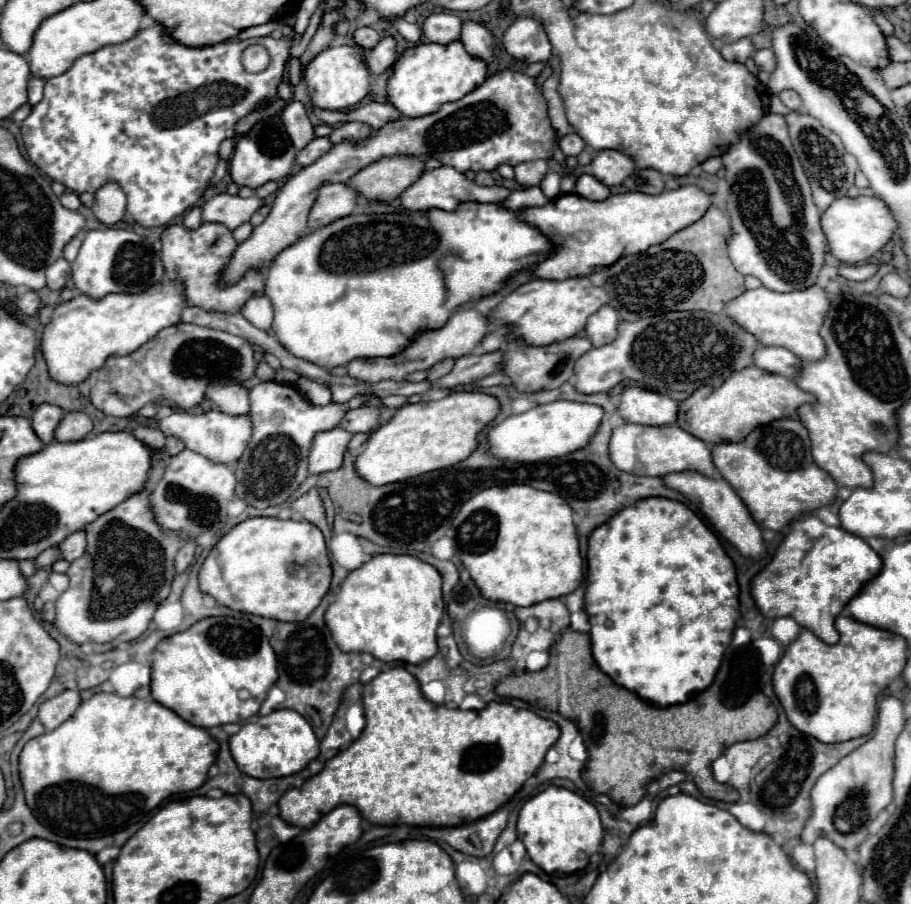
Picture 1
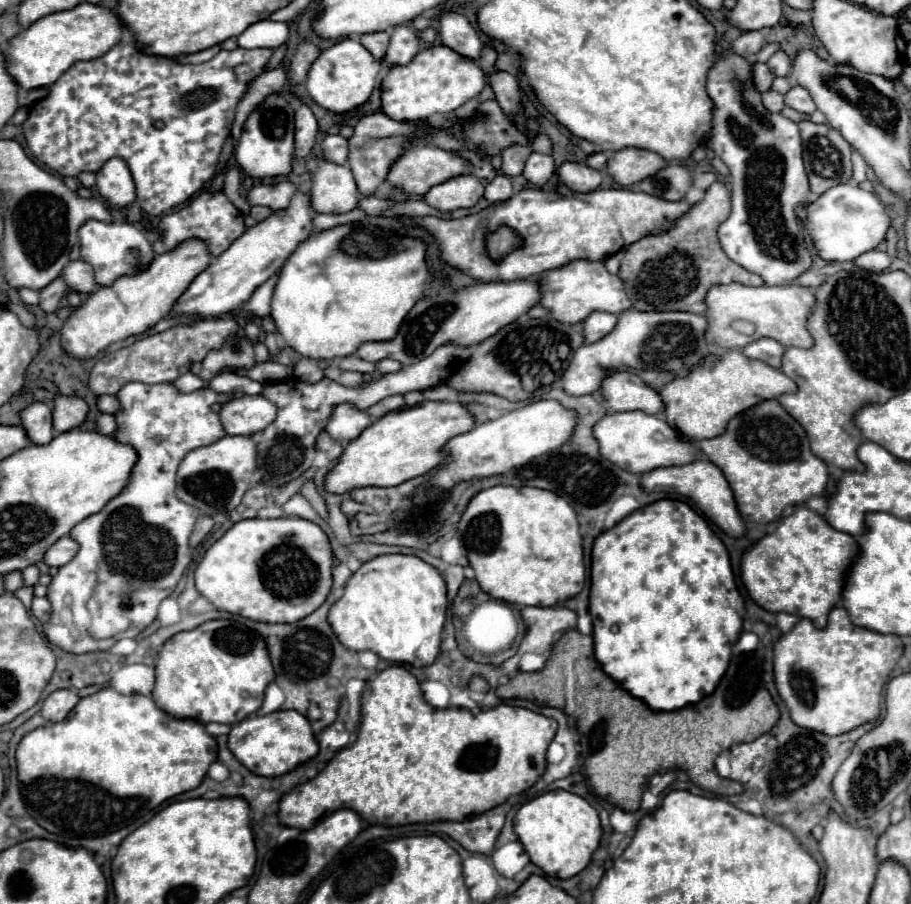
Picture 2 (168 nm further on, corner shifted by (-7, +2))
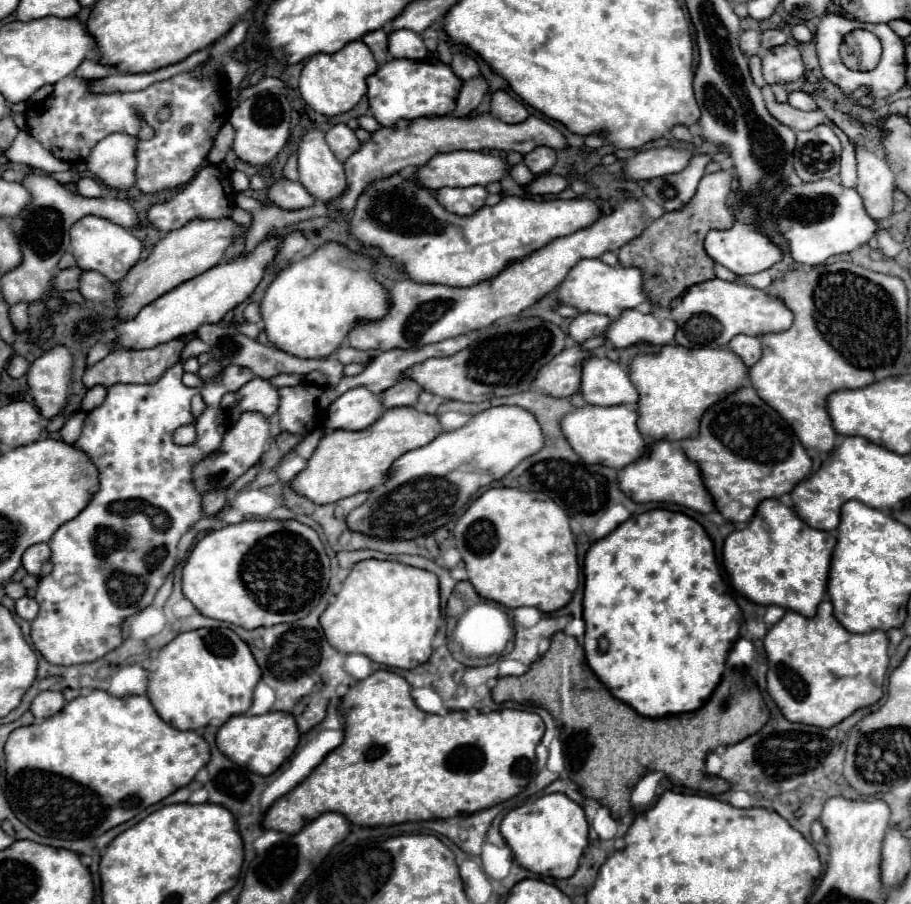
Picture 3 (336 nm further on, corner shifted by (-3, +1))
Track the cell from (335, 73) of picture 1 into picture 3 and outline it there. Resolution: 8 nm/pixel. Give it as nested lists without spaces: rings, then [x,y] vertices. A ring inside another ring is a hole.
[[[354,40],[334,54],[312,56],[302,68],[298,88],[304,102],[312,110],[326,116],[336,116],[352,110],[360,102],[360,98],[366,94],[366,78],[374,74],[374,70],[378,70],[378,64],[372,52],[362,40]]]

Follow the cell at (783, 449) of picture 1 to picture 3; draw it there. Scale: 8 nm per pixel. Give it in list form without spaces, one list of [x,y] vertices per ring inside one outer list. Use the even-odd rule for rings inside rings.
[[[750,384],[710,406],[700,418],[700,434],[680,440],[680,448],[698,466],[716,512],[734,524],[746,524],[762,500],[788,494],[794,482],[806,478],[812,468],[812,460],[792,428],[784,424],[774,408],[756,396]]]

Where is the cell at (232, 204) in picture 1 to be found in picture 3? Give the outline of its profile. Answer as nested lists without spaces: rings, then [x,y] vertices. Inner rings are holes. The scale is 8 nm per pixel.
[[[290,180],[272,184],[268,190],[268,198],[284,210],[300,210],[316,204],[316,198],[300,182],[290,182]]]

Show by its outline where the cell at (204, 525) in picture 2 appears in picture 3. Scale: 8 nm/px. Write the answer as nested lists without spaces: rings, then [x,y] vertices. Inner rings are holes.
[[[218,488],[218,490],[206,492],[204,498],[202,498],[204,514],[206,516],[214,516],[216,512],[220,512],[224,508],[224,502],[226,502],[226,488]]]

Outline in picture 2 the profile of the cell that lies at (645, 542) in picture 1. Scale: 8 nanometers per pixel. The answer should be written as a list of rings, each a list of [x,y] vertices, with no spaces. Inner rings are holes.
[[[660,499],[656,503],[650,503],[628,517],[624,517],[618,525],[612,529],[600,533],[594,539],[594,549],[592,549],[592,569],[590,569],[590,615],[594,623],[594,655],[604,673],[608,673],[622,689],[626,689],[632,697],[642,699],[650,709],[654,711],[676,711],[682,709],[690,703],[698,703],[702,697],[710,695],[722,675],[726,673],[730,655],[732,655],[732,645],[736,643],[740,631],[742,631],[742,615],[744,615],[744,601],[736,589],[732,565],[730,565],[730,555],[724,547],[724,543],[714,535],[710,525],[684,501],[674,501],[674,499]]]

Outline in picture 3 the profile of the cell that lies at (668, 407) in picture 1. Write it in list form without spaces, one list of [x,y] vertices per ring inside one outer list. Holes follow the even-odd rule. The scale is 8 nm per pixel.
[[[588,356],[582,362],[580,392],[588,404],[596,406],[638,402],[638,392],[634,390],[626,370],[622,370],[606,356]]]

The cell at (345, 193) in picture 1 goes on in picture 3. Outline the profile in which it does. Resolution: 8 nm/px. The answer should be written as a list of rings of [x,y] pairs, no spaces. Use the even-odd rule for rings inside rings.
[[[310,128],[300,138],[298,174],[302,186],[306,186],[306,190],[310,190],[310,194],[322,202],[328,202],[346,190],[344,166],[328,148],[324,132],[316,128]]]

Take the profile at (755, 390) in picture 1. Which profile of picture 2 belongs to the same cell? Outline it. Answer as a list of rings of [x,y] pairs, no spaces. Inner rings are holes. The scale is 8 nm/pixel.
[[[724,351],[716,357],[710,355],[704,365],[692,369],[688,377],[674,379],[672,383],[668,383],[660,391],[660,397],[666,405],[668,423],[674,425],[674,429],[678,429],[682,437],[690,441],[702,441],[722,435],[730,419],[734,419],[738,413],[744,413],[746,409],[766,399],[778,399],[784,393],[796,391],[798,385],[782,371],[762,361],[754,361],[738,351]]]

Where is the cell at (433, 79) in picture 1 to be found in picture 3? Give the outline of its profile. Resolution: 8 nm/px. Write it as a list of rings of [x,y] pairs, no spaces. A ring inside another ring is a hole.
[[[390,60],[382,64],[374,74],[366,78],[368,84],[368,102],[372,116],[378,120],[380,126],[396,128],[398,120],[416,120],[416,118],[430,118],[430,116],[446,116],[454,110],[454,102],[462,88],[462,82],[454,78],[450,66],[442,64],[440,60]]]

